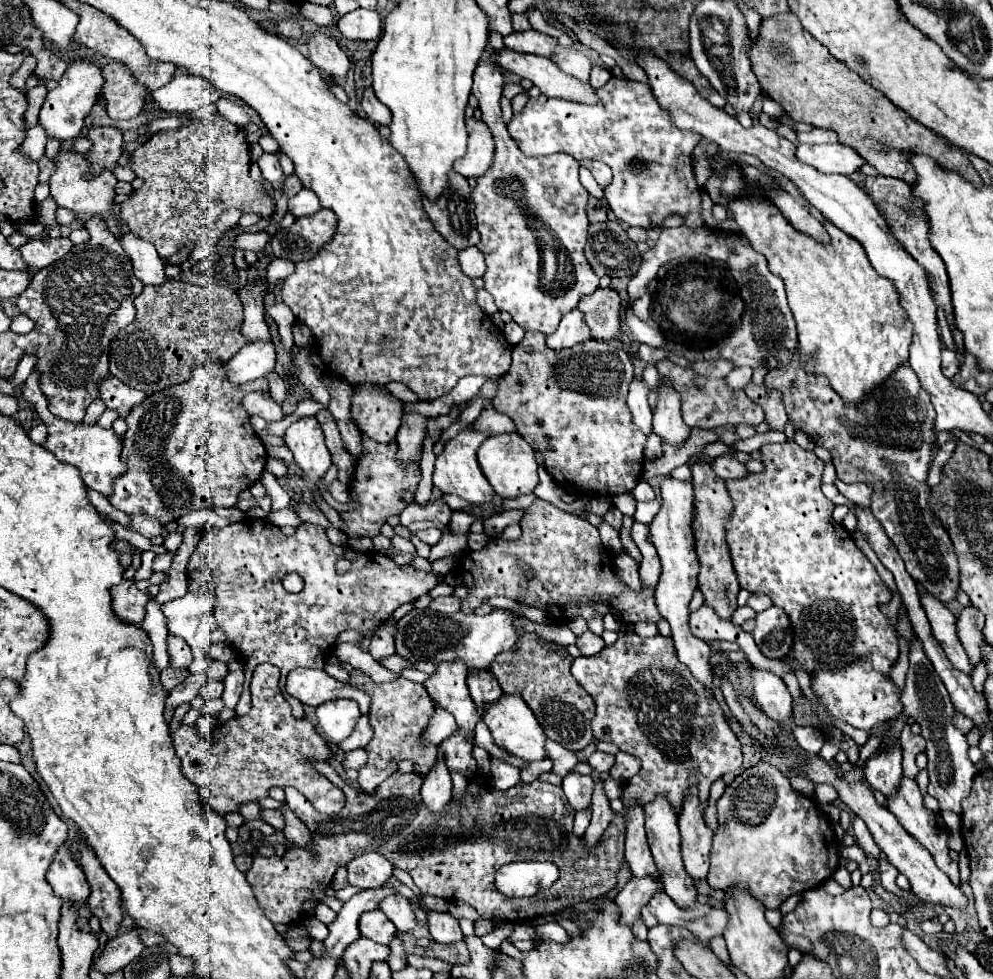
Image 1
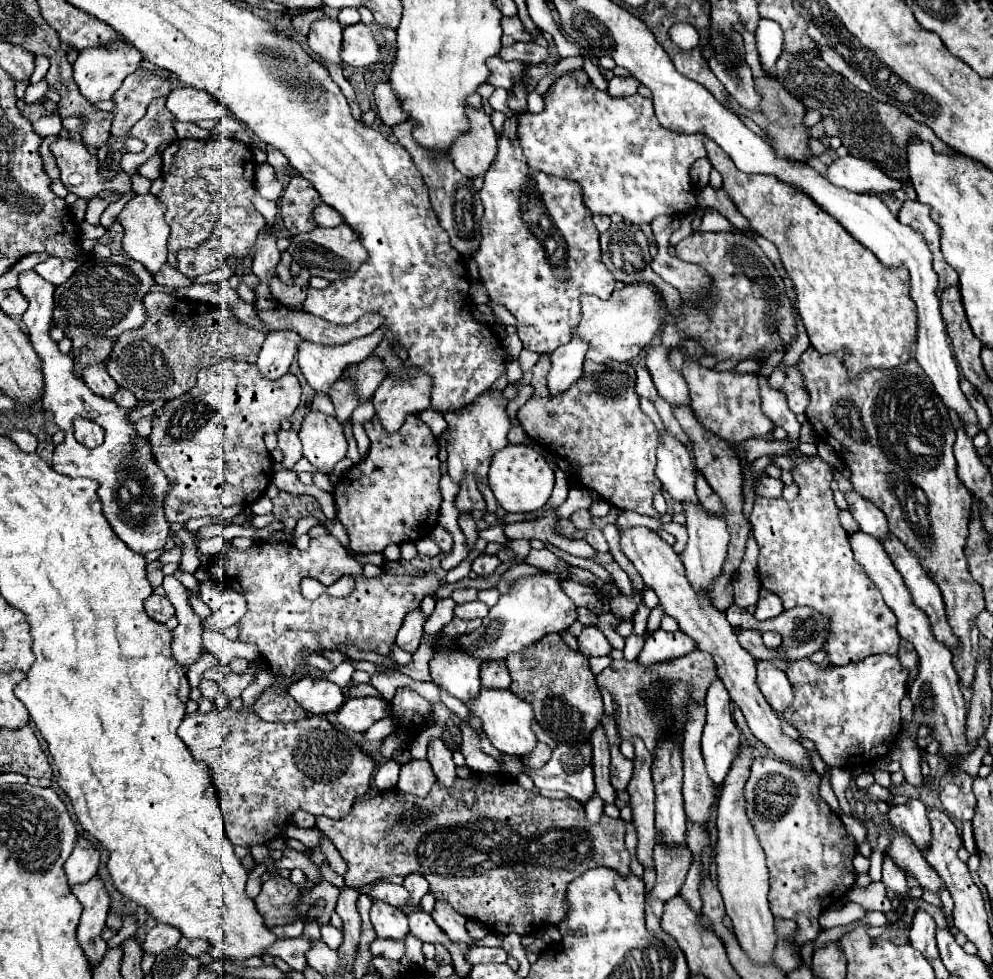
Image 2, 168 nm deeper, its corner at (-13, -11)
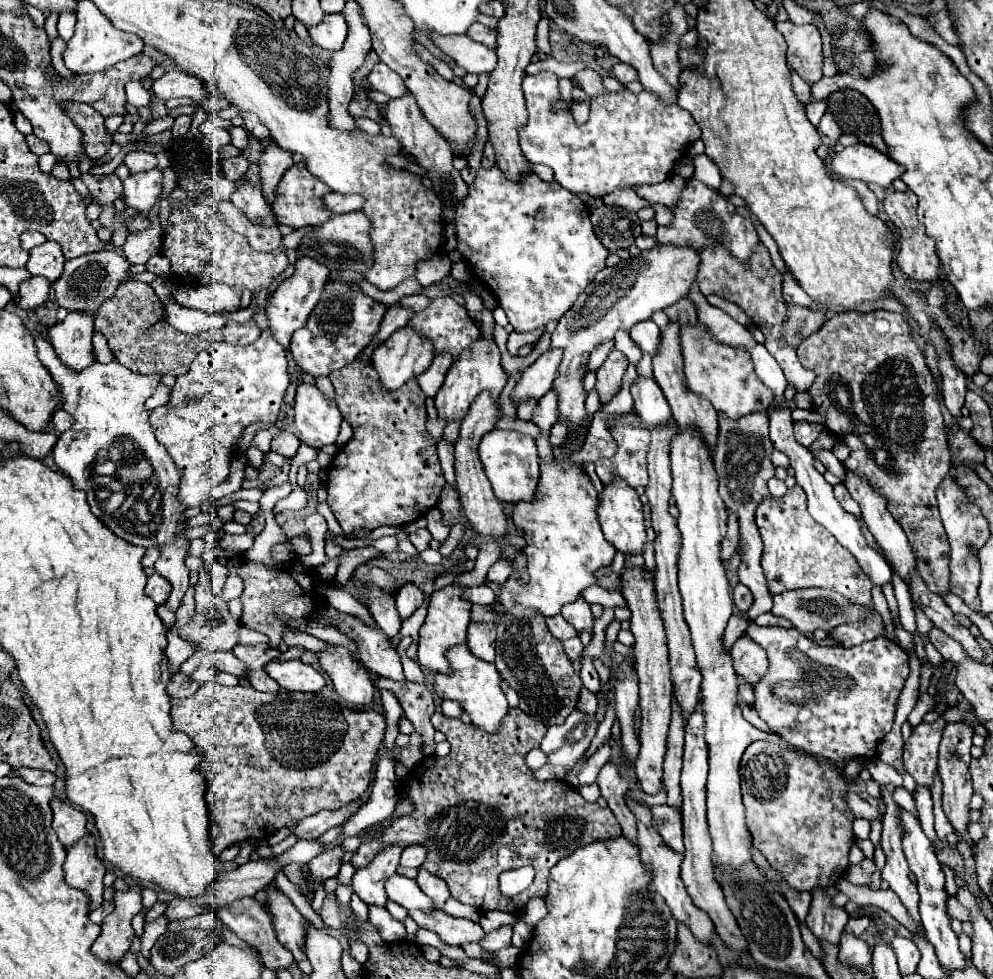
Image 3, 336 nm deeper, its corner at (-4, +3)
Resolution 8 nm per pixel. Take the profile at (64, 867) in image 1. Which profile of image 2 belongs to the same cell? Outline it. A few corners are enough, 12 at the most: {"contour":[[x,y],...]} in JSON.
{"contour":[[78,837],[64,863],[70,885],[96,875],[100,853]]}

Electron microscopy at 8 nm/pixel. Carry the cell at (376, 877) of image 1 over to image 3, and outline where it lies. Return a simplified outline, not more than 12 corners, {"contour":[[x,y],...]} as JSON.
{"contour":[[405,875],[385,881],[387,897],[407,911],[435,909],[417,881]]}

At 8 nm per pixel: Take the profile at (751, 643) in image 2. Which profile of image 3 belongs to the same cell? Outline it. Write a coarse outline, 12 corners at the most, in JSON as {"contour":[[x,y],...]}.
{"contour":[[747,627],[769,657],[755,709],[833,763],[875,757],[909,657]]}

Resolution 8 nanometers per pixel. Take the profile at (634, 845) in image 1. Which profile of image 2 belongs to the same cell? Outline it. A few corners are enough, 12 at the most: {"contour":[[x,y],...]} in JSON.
{"contour":[[642,739],[636,751],[634,777],[628,785],[636,857],[654,867],[654,787],[652,761]]}

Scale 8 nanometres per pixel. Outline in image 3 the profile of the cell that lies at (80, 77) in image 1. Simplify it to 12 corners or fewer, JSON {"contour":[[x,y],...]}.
{"contour":[[79,1],[63,53],[75,75],[105,71],[143,51],[91,1]]}

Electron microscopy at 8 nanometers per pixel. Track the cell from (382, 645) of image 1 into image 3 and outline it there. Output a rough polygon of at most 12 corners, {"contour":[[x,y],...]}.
{"contour":[[401,585],[395,605],[401,621],[423,605],[423,591]]}

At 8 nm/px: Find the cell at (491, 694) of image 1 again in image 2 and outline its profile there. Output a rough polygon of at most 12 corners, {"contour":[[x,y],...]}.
{"contour":[[504,661],[482,663],[480,679],[488,689],[512,683]]}

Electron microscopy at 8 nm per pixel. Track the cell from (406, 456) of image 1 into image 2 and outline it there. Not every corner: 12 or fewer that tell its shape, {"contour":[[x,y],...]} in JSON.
{"contour":[[432,407],[418,413],[418,417],[438,437],[446,431],[448,423],[442,411]]}

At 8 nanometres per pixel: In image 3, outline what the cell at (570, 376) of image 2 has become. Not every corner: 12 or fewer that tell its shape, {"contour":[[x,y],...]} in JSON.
{"contour":[[547,349],[519,379],[513,401],[541,399],[559,375],[563,349]]}

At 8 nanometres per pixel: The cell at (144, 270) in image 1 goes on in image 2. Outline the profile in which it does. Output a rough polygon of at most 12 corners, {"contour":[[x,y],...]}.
{"contour":[[156,195],[118,215],[122,249],[152,275],[166,263],[168,225]]}

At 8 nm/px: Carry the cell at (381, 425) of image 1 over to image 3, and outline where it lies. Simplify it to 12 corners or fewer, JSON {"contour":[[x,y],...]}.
{"contour":[[403,327],[373,353],[379,385],[395,391],[429,369],[433,345]]}

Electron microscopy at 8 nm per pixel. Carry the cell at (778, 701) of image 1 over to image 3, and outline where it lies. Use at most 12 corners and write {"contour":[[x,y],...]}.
{"contour":[[747,635],[729,653],[735,673],[755,685],[767,673],[765,649]]}

